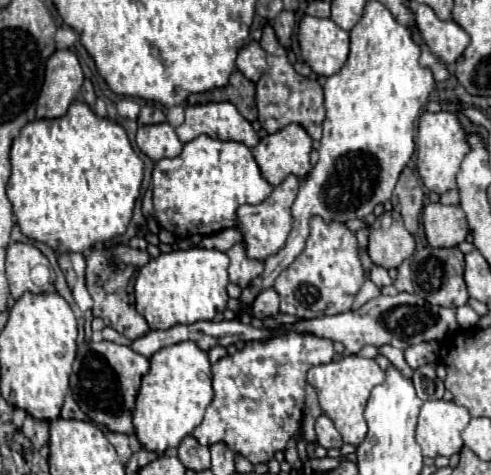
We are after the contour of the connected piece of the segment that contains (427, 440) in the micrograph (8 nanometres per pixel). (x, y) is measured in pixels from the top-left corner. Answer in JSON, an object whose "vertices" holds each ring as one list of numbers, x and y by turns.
{"vertices":[[425,401,417,417,417,443,425,457,451,457,463,447,461,431,469,425,469,411,453,401]]}

